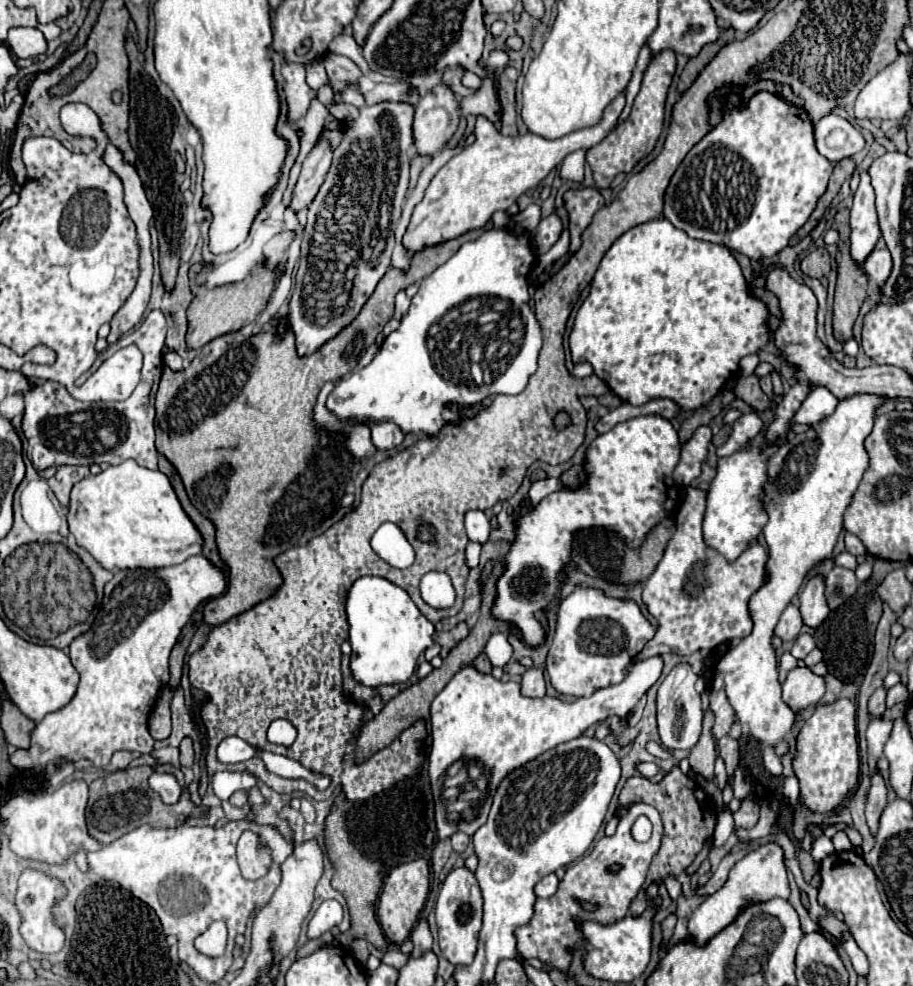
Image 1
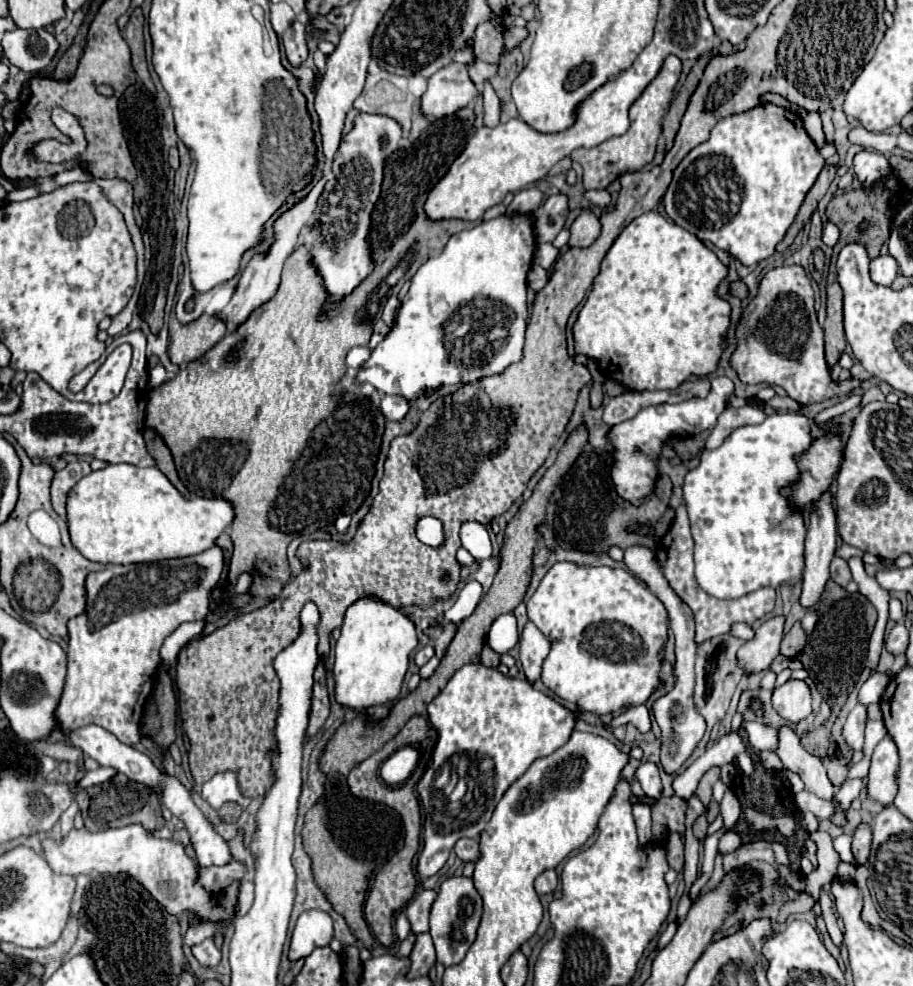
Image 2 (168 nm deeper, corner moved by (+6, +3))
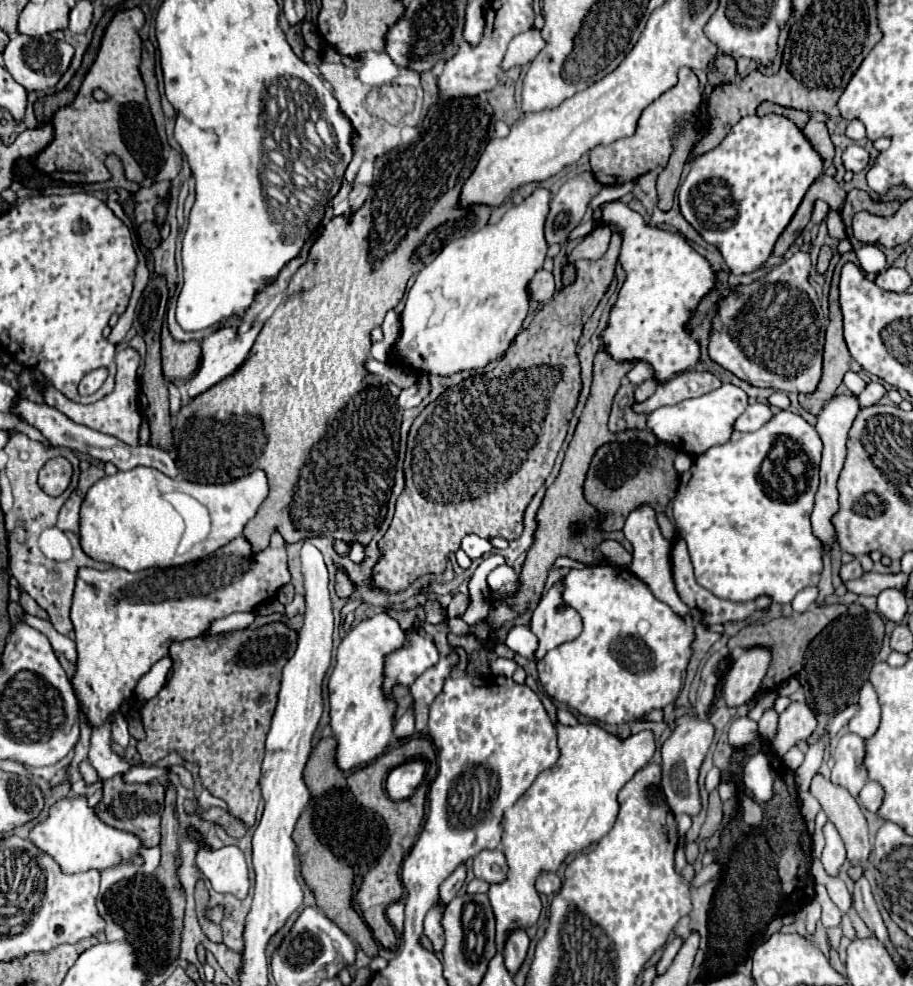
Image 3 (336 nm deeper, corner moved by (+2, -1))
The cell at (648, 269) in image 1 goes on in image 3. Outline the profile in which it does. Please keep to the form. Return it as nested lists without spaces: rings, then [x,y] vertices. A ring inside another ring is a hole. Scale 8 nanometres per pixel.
[[[629,211],[615,225],[623,231],[619,263],[625,271],[625,281],[599,341],[615,361],[647,361],[653,367],[655,379],[665,383],[675,373],[689,371],[699,363],[701,349],[687,323],[701,299],[715,291],[715,271],[685,237],[651,227],[639,213]]]

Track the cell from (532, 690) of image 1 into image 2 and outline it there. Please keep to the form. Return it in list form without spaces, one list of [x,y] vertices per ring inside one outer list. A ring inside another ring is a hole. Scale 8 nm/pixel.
[[[527,621],[527,625],[523,627],[519,645],[521,645],[519,659],[523,665],[523,673],[525,673],[527,681],[533,683],[541,677],[541,663],[551,649],[551,641],[535,627],[535,623]]]

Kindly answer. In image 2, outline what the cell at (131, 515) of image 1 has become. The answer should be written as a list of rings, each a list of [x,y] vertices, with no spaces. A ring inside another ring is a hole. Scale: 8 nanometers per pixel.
[[[109,465],[101,471],[91,471],[83,477],[67,497],[67,519],[69,519],[69,533],[71,541],[77,551],[97,563],[149,563],[149,561],[163,561],[175,557],[189,557],[203,553],[205,549],[213,547],[219,535],[233,523],[235,509],[233,503],[227,499],[217,497],[183,497],[173,483],[155,467],[139,467],[139,465]]]

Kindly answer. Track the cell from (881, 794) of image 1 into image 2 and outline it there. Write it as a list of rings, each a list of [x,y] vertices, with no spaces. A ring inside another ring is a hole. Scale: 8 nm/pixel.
[[[861,825],[857,829],[857,833],[853,835],[853,843],[851,843],[853,867],[859,867],[859,865],[867,863],[869,849],[871,849],[871,827],[869,825]]]

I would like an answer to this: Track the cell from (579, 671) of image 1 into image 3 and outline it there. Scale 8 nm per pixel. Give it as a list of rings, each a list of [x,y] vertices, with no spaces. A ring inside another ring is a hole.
[[[589,565],[583,569],[571,569],[563,579],[561,579],[563,591],[561,591],[561,599],[565,607],[573,607],[581,619],[583,619],[583,633],[579,635],[579,639],[571,641],[571,643],[563,643],[559,647],[555,647],[553,651],[549,651],[539,663],[537,663],[537,673],[539,673],[539,681],[543,685],[543,689],[547,691],[547,695],[559,703],[565,703],[571,709],[577,709],[581,715],[595,719],[599,723],[607,723],[607,725],[619,725],[619,723],[631,723],[637,717],[653,711],[653,709],[663,709],[665,705],[673,703],[681,691],[681,675],[689,663],[689,655],[691,655],[691,641],[693,641],[693,619],[681,619],[677,617],[669,605],[665,605],[663,601],[655,599],[655,595],[647,589],[645,583],[641,583],[639,579],[635,579],[635,575],[631,575],[629,569],[625,567],[617,567],[617,565]]]

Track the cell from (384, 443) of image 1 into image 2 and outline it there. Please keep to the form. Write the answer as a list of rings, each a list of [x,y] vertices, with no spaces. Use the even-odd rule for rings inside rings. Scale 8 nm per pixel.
[[[385,395],[381,401],[381,411],[387,417],[387,421],[399,421],[409,411],[411,403],[407,399],[399,399],[399,395]]]

